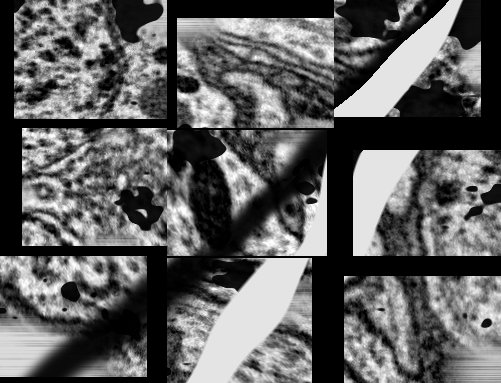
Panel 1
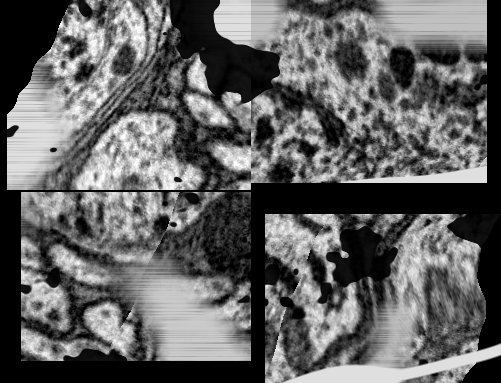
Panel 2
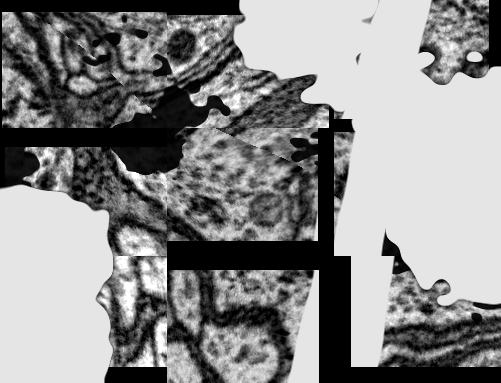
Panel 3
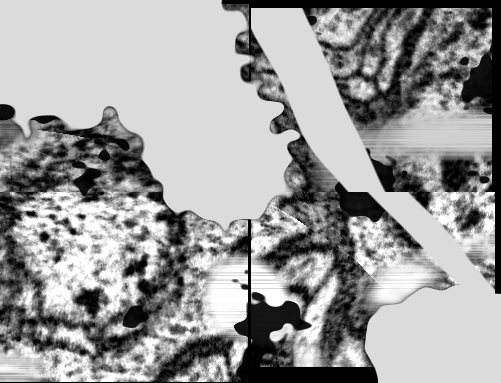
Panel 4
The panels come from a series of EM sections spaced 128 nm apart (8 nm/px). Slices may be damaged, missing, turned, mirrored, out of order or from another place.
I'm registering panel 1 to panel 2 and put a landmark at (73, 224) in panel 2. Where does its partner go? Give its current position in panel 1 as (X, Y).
(434, 191)

